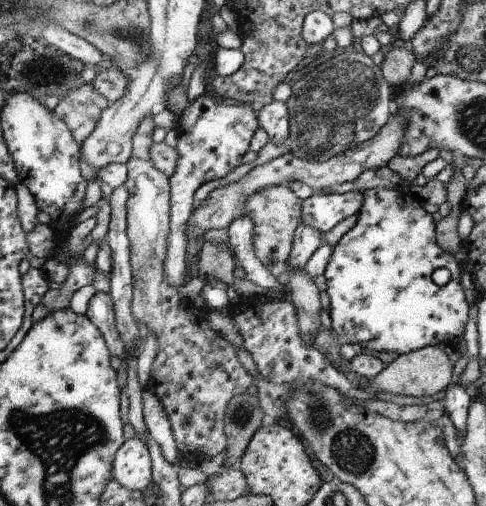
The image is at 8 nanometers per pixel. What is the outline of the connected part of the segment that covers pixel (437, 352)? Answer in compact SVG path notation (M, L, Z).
M426 346L422 349L399 355L393 363L387 364L379 375L369 378L367 385L357 384L356 386L373 394L383 391L412 397L431 397L444 391L449 386L451 377L453 377L453 369L454 366L451 365L445 351L436 346Z

